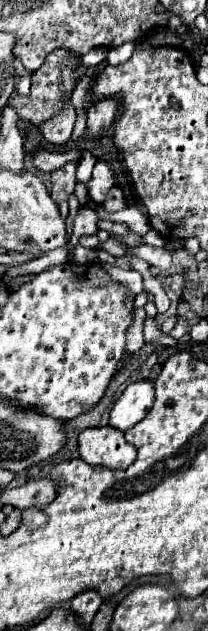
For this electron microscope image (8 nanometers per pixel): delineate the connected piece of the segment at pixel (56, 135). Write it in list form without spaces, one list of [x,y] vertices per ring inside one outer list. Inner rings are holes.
[[[68,109],[64,113],[58,113],[52,121],[46,121],[44,125],[40,125],[40,131],[48,143],[62,145],[70,139],[74,121],[76,121],[76,113],[74,113],[74,109]]]

